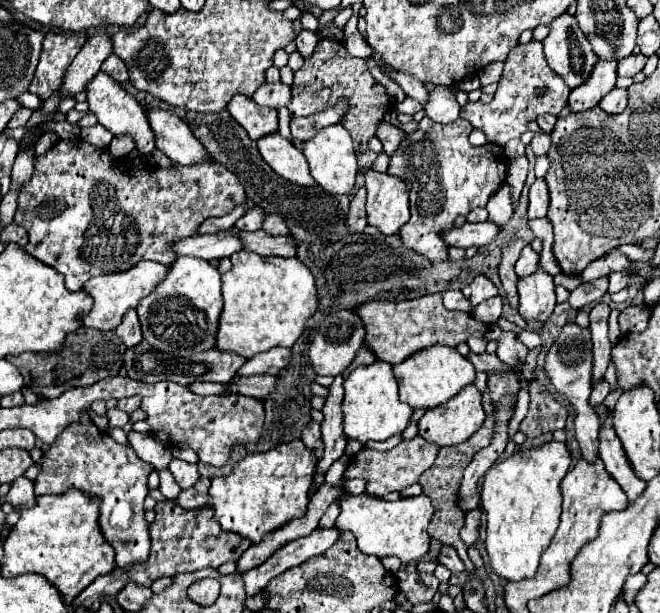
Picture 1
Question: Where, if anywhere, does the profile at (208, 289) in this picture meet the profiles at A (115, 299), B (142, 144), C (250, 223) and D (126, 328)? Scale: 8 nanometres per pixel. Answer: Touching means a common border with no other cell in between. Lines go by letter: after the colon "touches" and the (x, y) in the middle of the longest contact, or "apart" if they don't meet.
A: touches (154, 288)
B: apart
C: apart
D: touches (139, 323)

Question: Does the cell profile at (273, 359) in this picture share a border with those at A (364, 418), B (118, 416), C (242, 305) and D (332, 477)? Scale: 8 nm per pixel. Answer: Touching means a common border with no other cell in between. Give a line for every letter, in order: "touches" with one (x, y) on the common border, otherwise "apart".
A: apart
B: apart
C: touches (270, 349)
D: apart

